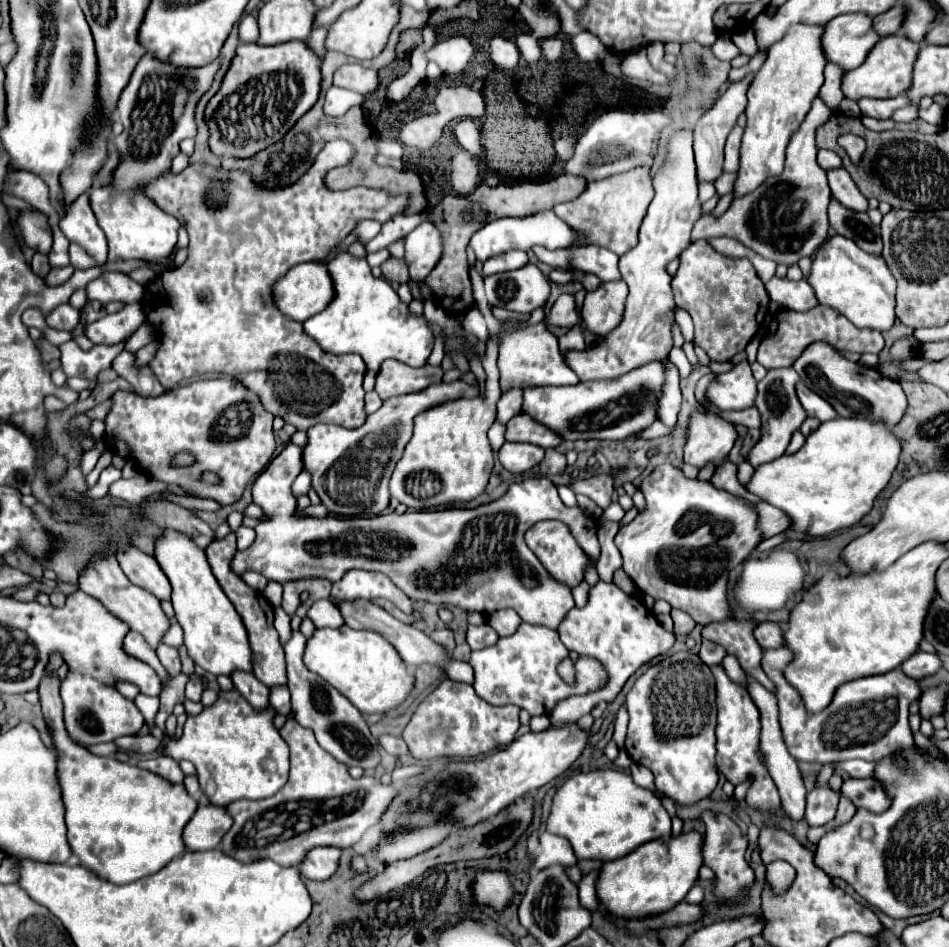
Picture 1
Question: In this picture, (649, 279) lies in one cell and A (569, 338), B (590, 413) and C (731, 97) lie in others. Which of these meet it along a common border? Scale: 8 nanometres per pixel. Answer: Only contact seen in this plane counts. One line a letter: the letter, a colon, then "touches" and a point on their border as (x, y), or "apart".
A: touches (574, 350)
B: touches (621, 375)
C: touches (693, 156)

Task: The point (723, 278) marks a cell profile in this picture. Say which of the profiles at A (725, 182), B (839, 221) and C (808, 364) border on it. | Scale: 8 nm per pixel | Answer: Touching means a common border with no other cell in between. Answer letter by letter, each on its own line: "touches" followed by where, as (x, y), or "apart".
A: apart
B: apart
C: apart

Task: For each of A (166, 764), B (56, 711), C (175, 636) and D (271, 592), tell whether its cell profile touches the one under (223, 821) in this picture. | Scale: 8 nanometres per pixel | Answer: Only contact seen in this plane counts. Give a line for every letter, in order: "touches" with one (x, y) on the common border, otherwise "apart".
A: apart
B: touches (186, 824)
C: apart
D: apart

